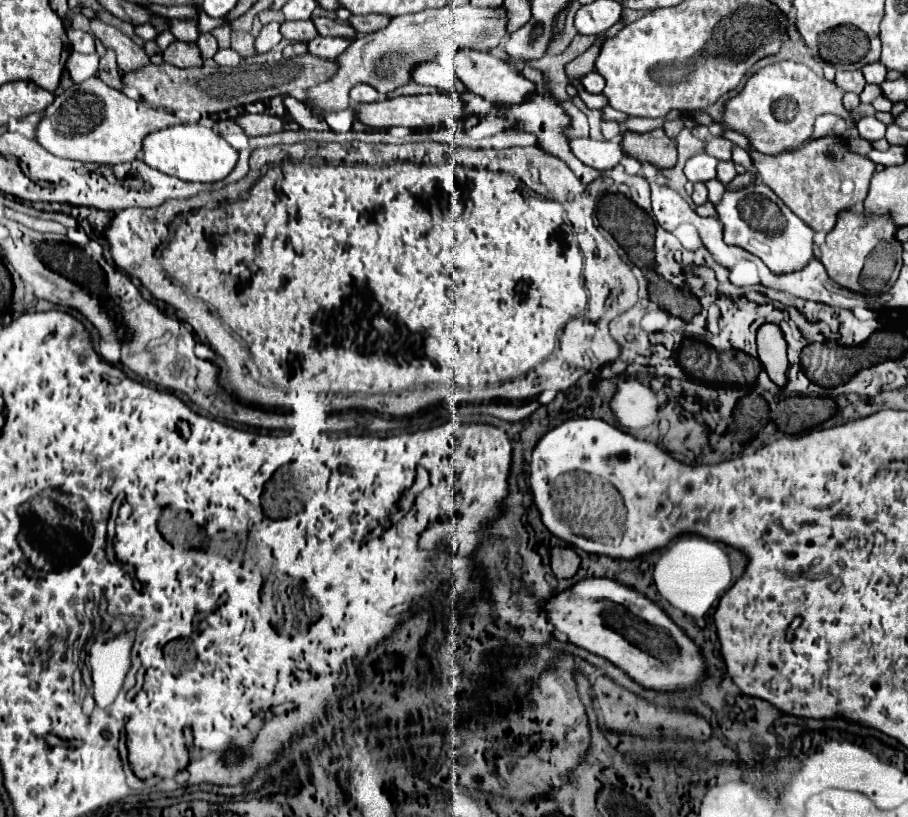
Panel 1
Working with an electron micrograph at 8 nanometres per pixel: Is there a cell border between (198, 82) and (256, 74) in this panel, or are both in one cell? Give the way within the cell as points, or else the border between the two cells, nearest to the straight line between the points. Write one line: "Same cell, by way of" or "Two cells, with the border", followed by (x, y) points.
Same cell, by way of (227, 81)

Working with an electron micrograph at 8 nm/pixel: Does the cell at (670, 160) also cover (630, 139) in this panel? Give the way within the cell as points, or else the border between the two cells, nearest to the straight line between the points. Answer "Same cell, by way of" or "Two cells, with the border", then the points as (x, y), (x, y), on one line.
Same cell, by way of (651, 153)

